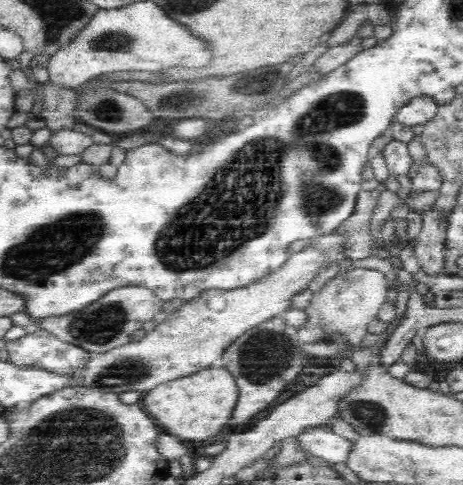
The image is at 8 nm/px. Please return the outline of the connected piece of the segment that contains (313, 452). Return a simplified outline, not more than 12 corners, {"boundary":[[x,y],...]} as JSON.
{"boundary":[[330,428],[297,437],[304,453],[328,466],[344,463],[350,441]]}

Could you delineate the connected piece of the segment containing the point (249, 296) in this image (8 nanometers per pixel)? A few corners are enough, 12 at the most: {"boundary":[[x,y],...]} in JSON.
{"boundary":[[340,237],[262,282],[202,292],[67,386],[145,394],[219,366],[241,334],[288,310]]}

